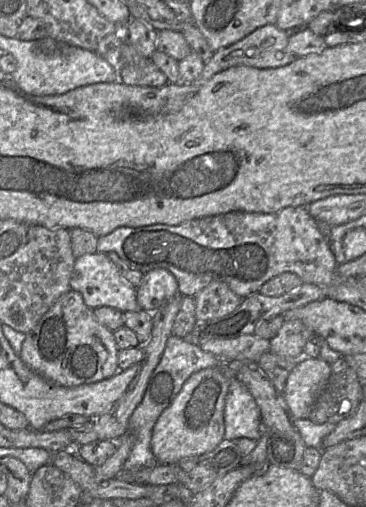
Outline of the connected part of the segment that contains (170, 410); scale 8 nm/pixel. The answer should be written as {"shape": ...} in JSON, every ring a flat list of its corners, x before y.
{"shape":[[217,367,195,372,185,381,152,429,151,450,157,463,175,464,182,458,207,453,224,439,224,407,229,385,230,378]]}

